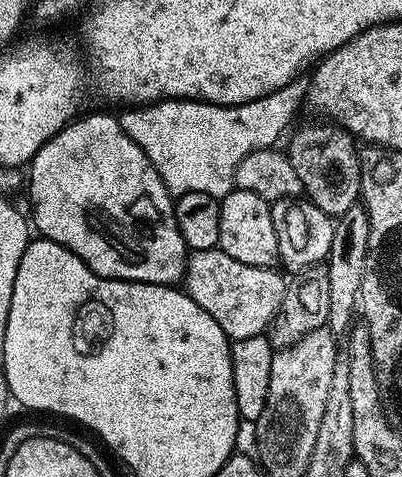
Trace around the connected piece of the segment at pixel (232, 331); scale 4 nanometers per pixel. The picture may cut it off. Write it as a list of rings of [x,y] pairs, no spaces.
[[[220,249],[193,251],[187,259],[183,287],[200,307],[221,323],[230,340],[244,341],[270,330],[287,298],[284,277],[280,270],[271,267],[243,265],[243,261],[235,261],[235,257]]]

